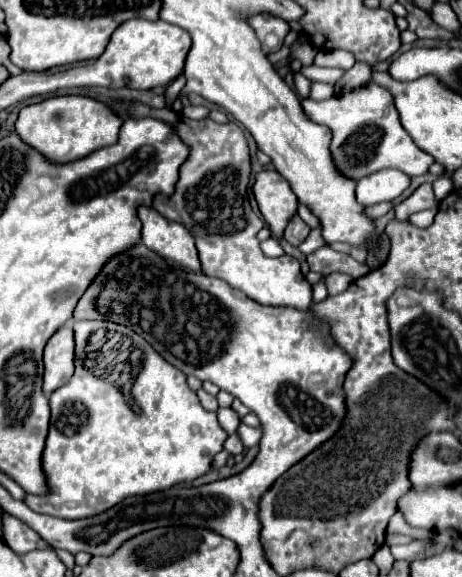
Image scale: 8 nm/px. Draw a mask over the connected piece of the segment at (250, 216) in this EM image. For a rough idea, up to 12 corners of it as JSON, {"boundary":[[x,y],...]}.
{"boundary":[[185,116],[175,192],[153,206],[195,236],[203,274],[309,310],[287,254],[267,258],[241,128]]}

